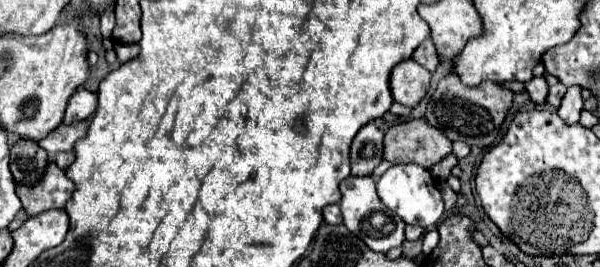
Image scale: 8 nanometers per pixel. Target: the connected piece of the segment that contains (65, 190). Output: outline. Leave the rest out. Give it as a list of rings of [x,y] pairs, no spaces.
[[[49,161],[45,167],[45,175],[37,185],[17,183],[17,193],[23,203],[23,211],[31,215],[39,215],[53,207],[65,207],[69,195],[75,191],[75,183],[65,175],[63,169],[57,167],[55,161]]]

